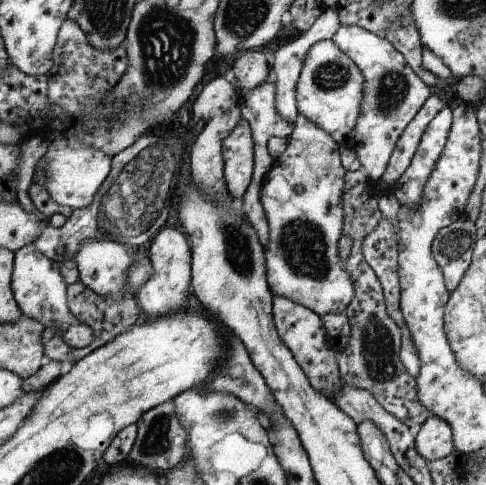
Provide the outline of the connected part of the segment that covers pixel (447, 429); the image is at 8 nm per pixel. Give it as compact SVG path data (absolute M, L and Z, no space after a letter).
M431 416L415 438L416 450L428 462L448 456L454 449L453 428L446 420Z

